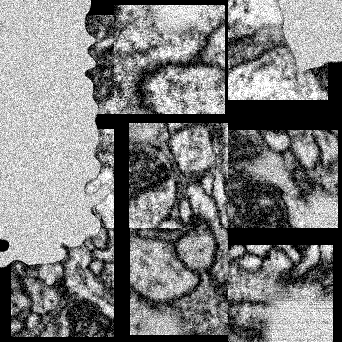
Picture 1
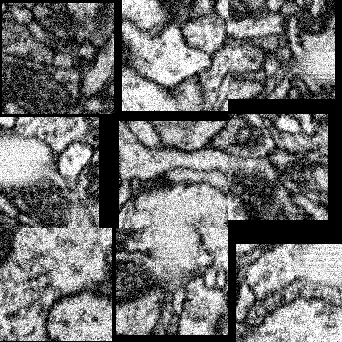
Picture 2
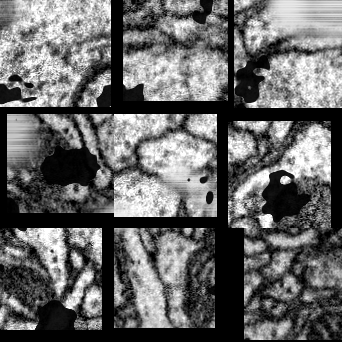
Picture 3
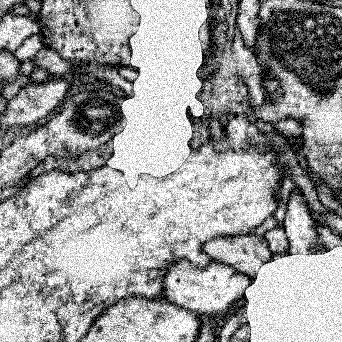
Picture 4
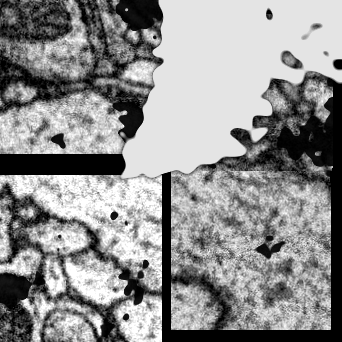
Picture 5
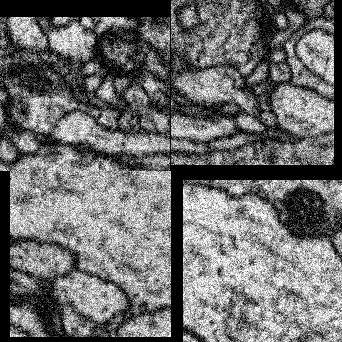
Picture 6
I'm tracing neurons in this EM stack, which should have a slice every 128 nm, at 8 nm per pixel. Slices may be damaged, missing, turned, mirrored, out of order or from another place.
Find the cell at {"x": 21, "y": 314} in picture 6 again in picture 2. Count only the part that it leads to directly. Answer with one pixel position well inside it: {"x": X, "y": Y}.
{"x": 140, "y": 127}

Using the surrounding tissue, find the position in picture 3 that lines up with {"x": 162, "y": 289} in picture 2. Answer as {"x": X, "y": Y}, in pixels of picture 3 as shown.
{"x": 147, "y": 261}

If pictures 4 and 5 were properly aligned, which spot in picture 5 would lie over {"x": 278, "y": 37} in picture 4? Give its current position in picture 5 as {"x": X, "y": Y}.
{"x": 39, "y": 6}

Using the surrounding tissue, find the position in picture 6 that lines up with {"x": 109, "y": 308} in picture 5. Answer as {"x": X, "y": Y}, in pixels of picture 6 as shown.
{"x": 119, "y": 331}

